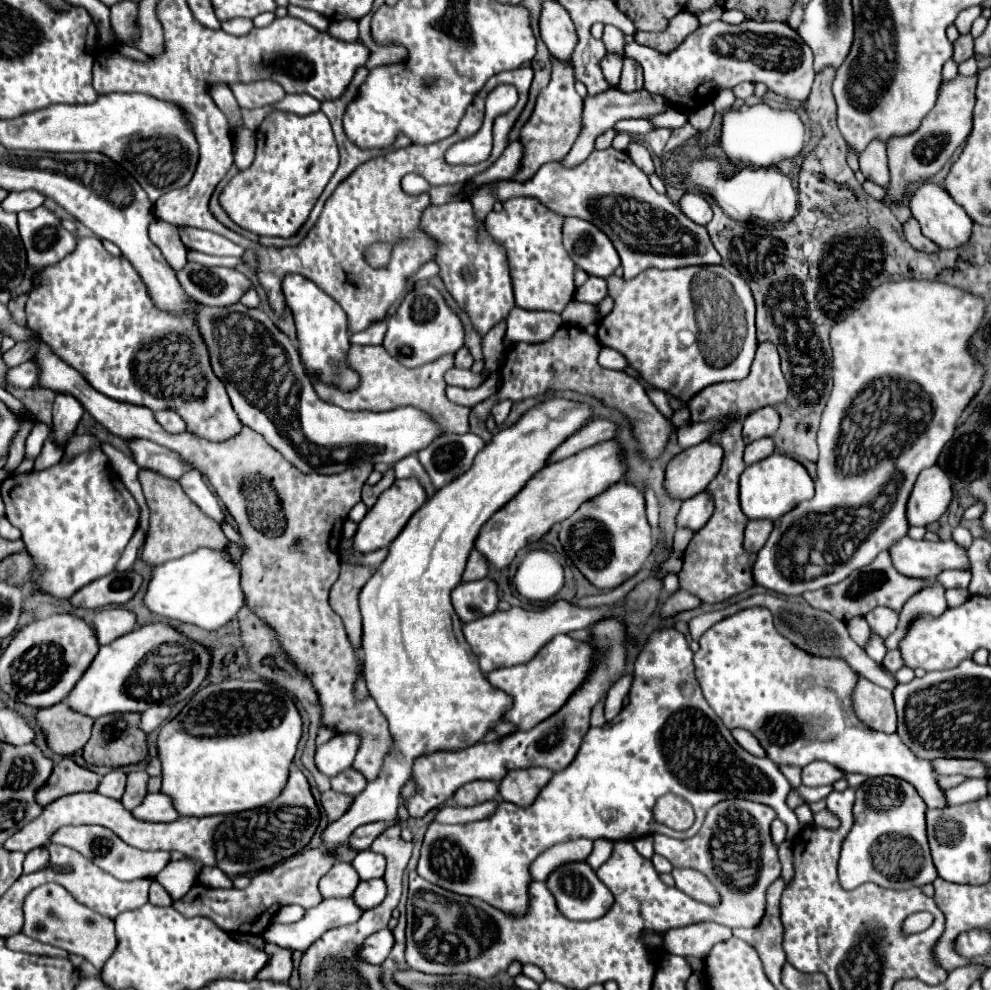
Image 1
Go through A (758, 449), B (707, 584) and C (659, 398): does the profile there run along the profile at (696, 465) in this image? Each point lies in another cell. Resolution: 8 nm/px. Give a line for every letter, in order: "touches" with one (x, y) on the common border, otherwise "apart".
A: apart
B: touches (721, 460)
C: apart

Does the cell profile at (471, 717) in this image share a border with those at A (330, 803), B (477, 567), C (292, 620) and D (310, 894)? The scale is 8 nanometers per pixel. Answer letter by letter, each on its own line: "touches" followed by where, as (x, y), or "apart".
A: touches (345, 812)
B: touches (466, 563)
C: touches (389, 733)
D: touches (329, 848)

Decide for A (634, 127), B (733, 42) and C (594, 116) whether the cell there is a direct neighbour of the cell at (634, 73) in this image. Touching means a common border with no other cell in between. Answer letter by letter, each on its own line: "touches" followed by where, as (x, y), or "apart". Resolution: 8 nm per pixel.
A: apart
B: touches (640, 66)
C: touches (630, 91)

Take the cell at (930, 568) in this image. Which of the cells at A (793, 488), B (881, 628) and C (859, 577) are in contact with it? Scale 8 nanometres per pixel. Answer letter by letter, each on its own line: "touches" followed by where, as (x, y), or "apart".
A: apart
B: apart
C: touches (902, 573)

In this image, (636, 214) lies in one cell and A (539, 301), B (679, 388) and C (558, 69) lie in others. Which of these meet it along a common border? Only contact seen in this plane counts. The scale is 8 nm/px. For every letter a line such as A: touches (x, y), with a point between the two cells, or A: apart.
A: touches (540, 200)
B: touches (670, 269)
C: touches (534, 173)

